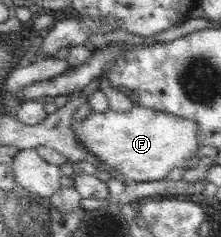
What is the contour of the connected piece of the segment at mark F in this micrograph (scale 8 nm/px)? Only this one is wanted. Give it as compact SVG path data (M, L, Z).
M118 86L117 91L131 101L132 109L92 112L85 121L75 122L73 134L82 142L83 149L124 174L128 182L159 181L176 167L185 170L197 167L201 128L196 121L147 109L140 104L140 96L126 86Z

